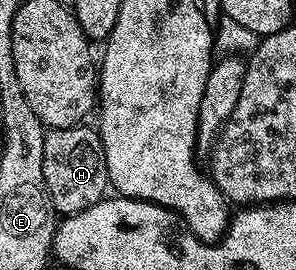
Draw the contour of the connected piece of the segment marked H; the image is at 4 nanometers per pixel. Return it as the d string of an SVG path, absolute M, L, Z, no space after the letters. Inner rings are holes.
M88 125L53 127L45 130L42 173L48 186L48 195L52 199L52 206L61 216L88 211L90 205L105 198L110 187L99 130L92 128L91 131Z

